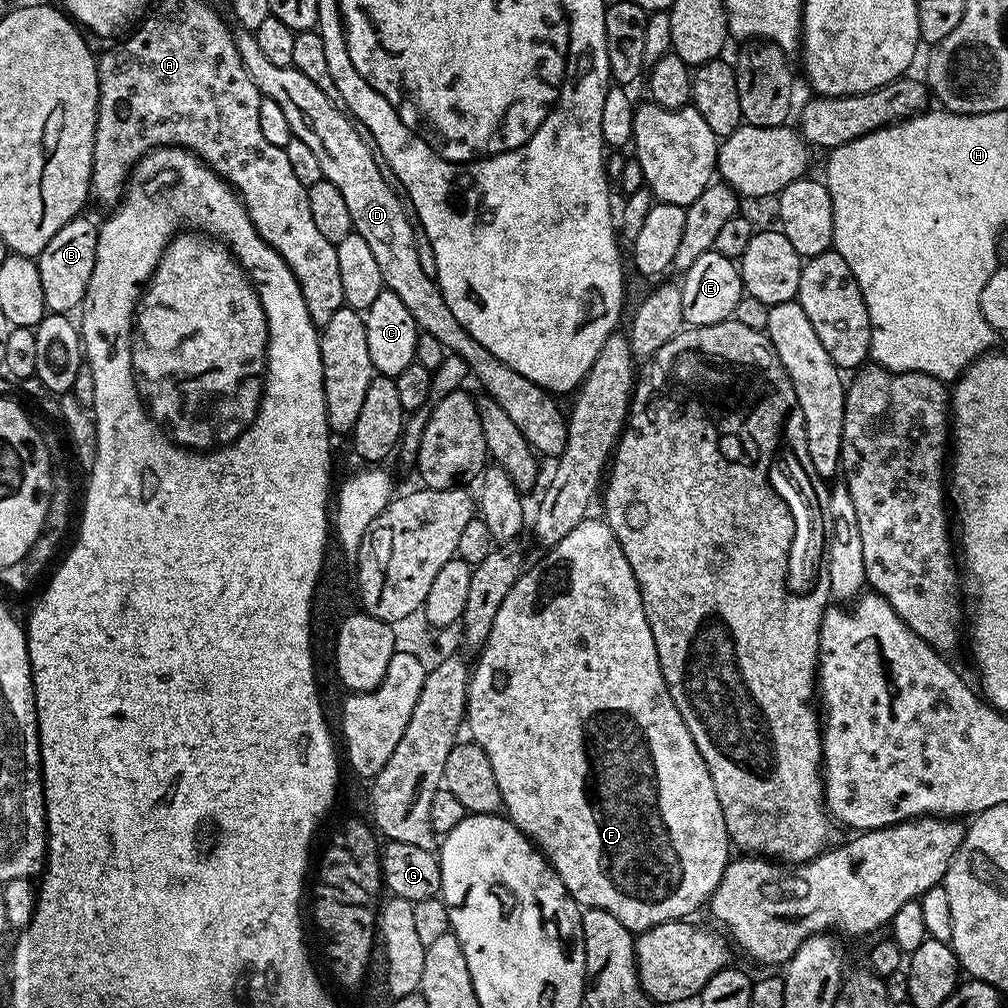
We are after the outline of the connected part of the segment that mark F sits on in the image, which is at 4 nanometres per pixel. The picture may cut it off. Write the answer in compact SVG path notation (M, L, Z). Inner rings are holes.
M586 518L582 522L578 522L578 526L574 526L574 530L570 530L570 534L566 534L566 538L562 538L562 542L558 542L543 553L545 556L529 572L528 569L521 571L515 586L510 590L510 594L506 594L502 606L498 606L498 615L494 617L494 626L490 626L488 641L478 652L480 661L477 662L476 668L474 664L470 672L466 728L467 731L472 731L471 739L474 743L482 750L486 750L486 758L490 758L490 766L494 766L494 778L498 778L498 790L502 794L502 802L504 803L503 811L512 821L512 824L518 826L518 830L522 830L524 835L544 853L545 860L551 864L552 869L558 874L558 878L562 878L562 882L573 900L580 905L581 909L601 908L610 914L614 914L614 918L618 918L618 922L622 922L622 926L626 926L633 934L639 934L645 932L647 928L658 926L662 922L691 917L693 915L691 912L695 908L700 908L703 904L705 907L711 901L714 890L722 882L722 874L730 859L730 853L728 853L730 841L726 830L726 818L722 818L722 806L718 802L718 794L714 790L714 778L710 778L710 770L706 770L706 762L702 758L702 754L698 754L698 746L694 746L694 738L690 738L690 730L686 730L686 722L682 722L682 714L678 714L678 706L674 706L674 700L670 698L670 690L662 678L662 670L658 662L658 650L654 646L654 634L650 634L650 622L646 622L646 610L642 606L642 594L638 590L634 570L630 570L630 562L626 562L626 554L622 554L622 546L611 526L603 519L592 519Z

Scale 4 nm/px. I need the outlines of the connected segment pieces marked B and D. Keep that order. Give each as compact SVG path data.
M81 214L75 220L66 222L66 226L62 226L62 230L58 230L58 234L54 234L54 238L50 238L50 242L46 242L46 246L42 249L39 256L35 257L38 274L42 274L44 307L49 313L72 314L75 308L77 311L84 303L85 294L88 293L90 278L97 273L96 255L98 254L100 229L97 221L87 220L86 216Z
M240 30L235 33L234 39L244 68L261 97L278 102L282 114L286 114L286 122L290 122L293 137L310 146L311 152L318 158L318 166L322 166L324 179L338 186L338 191L342 193L350 210L352 231L362 234L362 238L366 238L366 243L370 245L370 250L382 269L385 289L398 294L406 310L410 310L420 332L434 334L434 338L442 342L445 350L458 355L468 364L469 373L474 378L476 375L477 382L484 387L481 389L492 396L494 402L502 406L502 410L506 410L506 415L514 421L518 430L522 430L533 452L541 457L559 458L566 450L568 421L565 413L560 413L560 408L556 405L557 397L542 386L530 382L530 378L522 378L518 370L510 370L505 361L496 360L494 354L490 354L486 346L478 346L478 342L470 338L458 318L450 314L450 306L446 306L446 298L442 298L439 284L433 276L426 274L426 270L422 270L422 253L416 245L417 229L410 219L409 209L401 193L388 185L389 177L382 171L377 153L370 147L351 115L333 97L318 90L318 86L314 86L314 82L310 82L310 78L306 78L306 74L297 68L274 66L274 62L262 54L253 33Z

